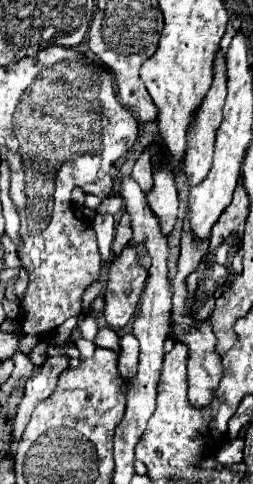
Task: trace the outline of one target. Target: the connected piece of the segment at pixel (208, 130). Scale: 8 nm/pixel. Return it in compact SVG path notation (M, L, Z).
M218 54L216 58L216 64L214 64L214 82L200 106L200 110L196 112L196 118L190 126L190 132L188 132L188 152L186 152L186 162L184 162L184 172L188 176L188 186L196 186L200 184L210 166L212 166L212 154L214 154L214 136L216 136L216 130L222 122L222 106L224 106L224 98L226 98L226 64L222 60L222 56Z

